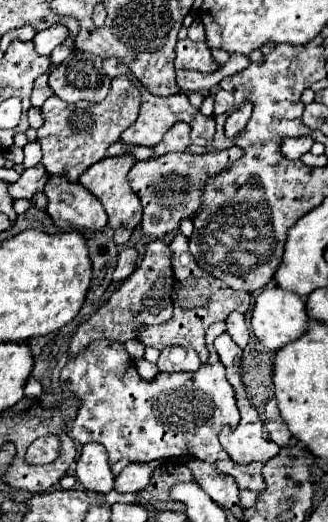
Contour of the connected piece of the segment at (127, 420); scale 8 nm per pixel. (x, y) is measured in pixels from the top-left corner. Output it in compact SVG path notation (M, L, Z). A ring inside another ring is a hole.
M215 323L207 329L207 347L211 353L209 365L193 373L161 372L153 381L145 381L137 375L137 367L127 355L123 343L99 339L87 345L83 353L67 361L59 377L63 393L75 393L83 401L79 415L73 423L71 437L81 445L101 443L107 449L111 465L119 459L151 461L181 457L183 451L193 451L193 457L215 465L225 475L231 475L237 481L239 489L249 489L257 495L263 493L263 463L239 465L223 451L219 443L219 433L223 427L235 429L239 425L235 391L229 385L225 377L225 367L213 349L213 339L223 331L225 323ZM179 389L199 391L207 397L173 397Z

